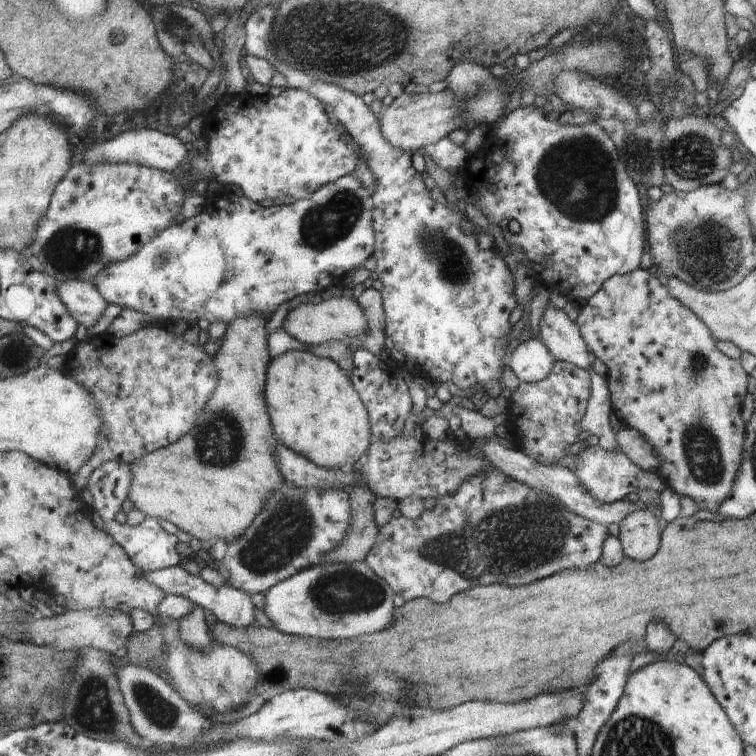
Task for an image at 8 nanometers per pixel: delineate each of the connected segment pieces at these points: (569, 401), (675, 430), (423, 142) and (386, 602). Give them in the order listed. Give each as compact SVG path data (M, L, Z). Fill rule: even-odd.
M557 360L550 374L537 383L521 381L509 397L512 410L522 415L523 438L518 447L529 457L558 466L554 460L568 455L568 446L572 446L582 432L581 421L585 418L591 394L591 374L566 361Z
M641 267L625 275L612 276L598 293L584 302L575 322L590 355L608 367L606 377L610 380L613 410L626 426L643 434L659 452L661 463L656 474L679 496L692 498L698 508L713 514L718 512L733 492L746 443L740 404L747 393L748 374L739 359L728 358L695 311L672 298L658 274L649 274Z
M444 91L417 95L402 93L397 98L393 98L389 106L383 107L378 115L379 127L384 138L398 150L407 153L424 148L429 149L441 138L460 128L460 118L453 106L453 96Z
M322 561L312 565L294 577L280 581L264 595L263 611L273 622L276 630L286 635L301 637L354 638L370 632L378 632L392 622L394 612L394 595L392 587L380 575L377 575L366 561L341 563L338 561Z

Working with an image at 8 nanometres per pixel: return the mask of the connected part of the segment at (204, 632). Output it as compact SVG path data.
M194 605L190 613L178 620L180 640L193 651L202 653L206 651L213 642L209 628L204 618L204 609Z

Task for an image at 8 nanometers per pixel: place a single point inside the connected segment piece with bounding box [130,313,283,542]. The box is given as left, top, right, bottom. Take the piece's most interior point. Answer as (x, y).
(211, 484)

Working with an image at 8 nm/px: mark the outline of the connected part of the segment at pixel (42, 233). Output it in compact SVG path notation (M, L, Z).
M86 161L76 164L72 174L60 183L50 208L39 224L34 242L26 254L37 256L45 272L55 281L84 279L97 282L107 266L132 256L142 246L176 221L181 213L185 188L175 179L174 173L140 165L113 165L101 163L93 165Z

